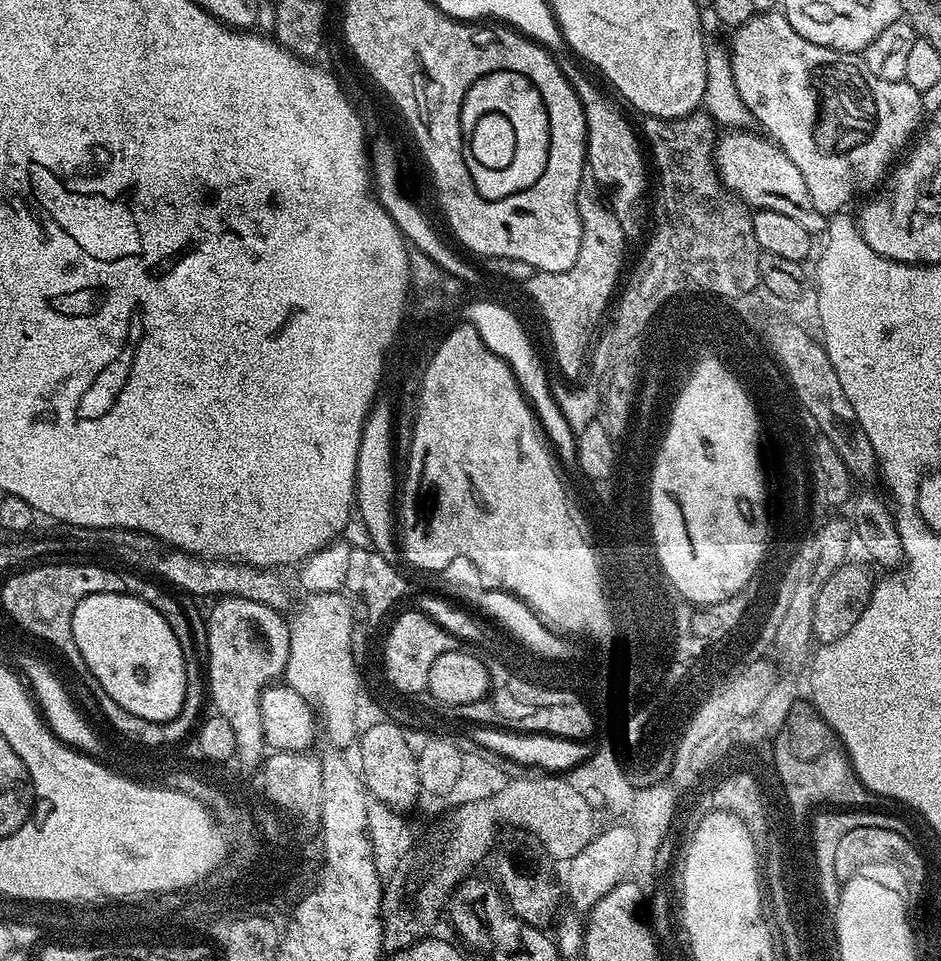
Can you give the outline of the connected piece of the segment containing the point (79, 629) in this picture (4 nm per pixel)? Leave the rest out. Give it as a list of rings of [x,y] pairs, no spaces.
[[[131,594],[87,596],[74,610],[72,633],[85,669],[92,671],[91,679],[97,680],[118,706],[159,724],[180,713],[188,685],[184,651],[166,618],[152,604]]]

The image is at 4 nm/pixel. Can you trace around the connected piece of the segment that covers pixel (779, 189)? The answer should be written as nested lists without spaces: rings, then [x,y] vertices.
[[[752,130],[724,133],[716,141],[716,175],[733,196],[753,210],[778,210],[778,214],[805,222],[813,219],[812,199],[808,196],[802,173],[777,144],[763,135],[755,136]]]

